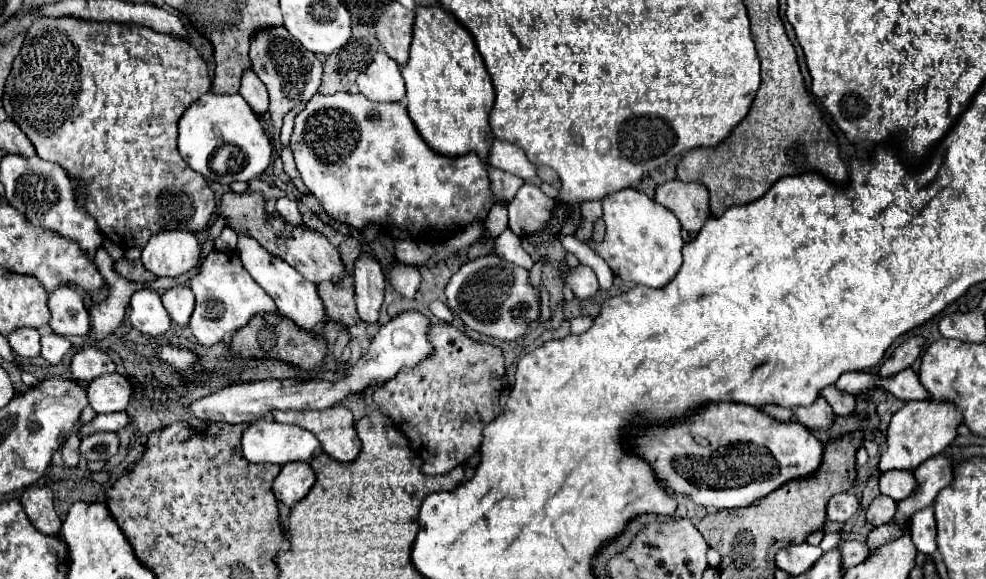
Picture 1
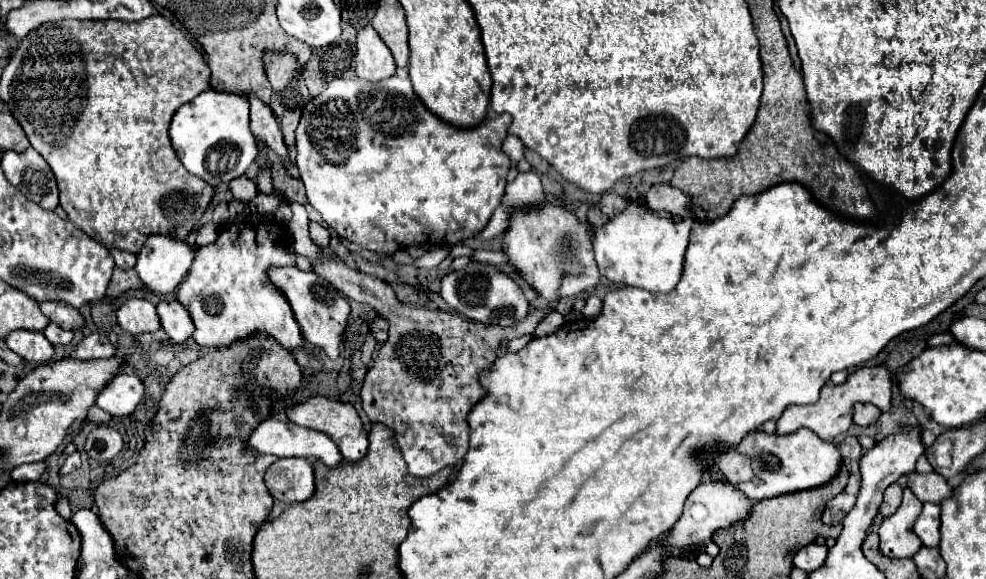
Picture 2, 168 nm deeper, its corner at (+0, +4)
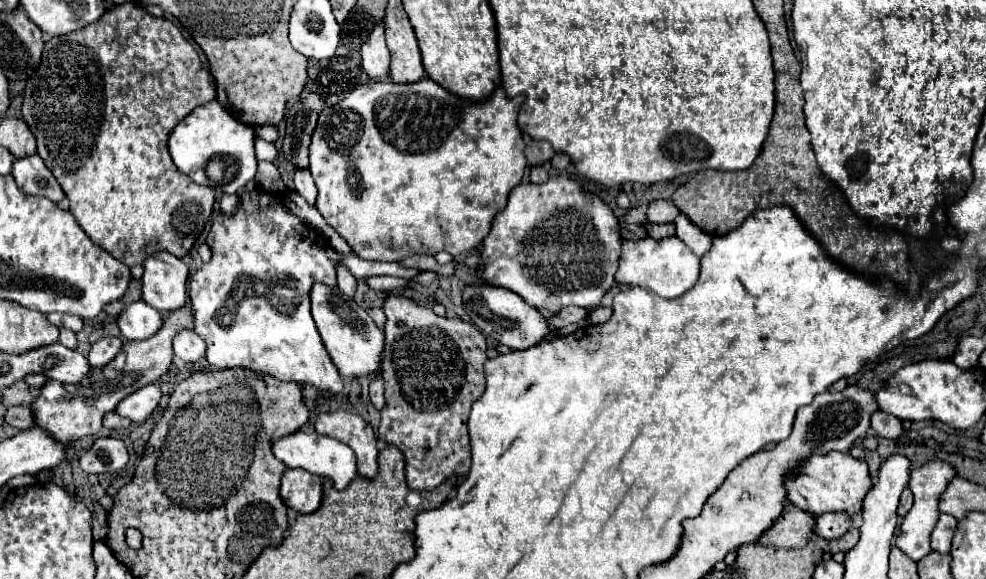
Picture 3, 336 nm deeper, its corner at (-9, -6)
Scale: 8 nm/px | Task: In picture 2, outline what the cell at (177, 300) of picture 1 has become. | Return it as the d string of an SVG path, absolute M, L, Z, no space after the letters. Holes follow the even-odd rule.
M177 300L159 302L157 316L161 320L161 328L171 340L175 340L175 344L183 344L193 334L193 320Z

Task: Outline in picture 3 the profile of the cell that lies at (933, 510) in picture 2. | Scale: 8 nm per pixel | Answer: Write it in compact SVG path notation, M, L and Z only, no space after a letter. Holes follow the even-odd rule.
M940 514L940 520L936 522L932 538L930 538L932 550L936 550L940 554L950 554L950 542L952 542L952 536L956 530L956 522L958 520L948 514Z

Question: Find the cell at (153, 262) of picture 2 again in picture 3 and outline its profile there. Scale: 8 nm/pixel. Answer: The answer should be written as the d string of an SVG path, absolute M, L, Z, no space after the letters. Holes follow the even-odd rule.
M152 254L144 262L142 300L156 310L170 312L186 304L188 266L172 254Z

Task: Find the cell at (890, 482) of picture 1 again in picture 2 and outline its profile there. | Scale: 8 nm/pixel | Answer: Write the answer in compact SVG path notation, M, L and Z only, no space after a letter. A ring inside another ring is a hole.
M913 472L907 476L903 486L911 488L911 492L915 492L915 496L921 502L941 502L953 494L949 482L937 472L929 472L929 474Z

